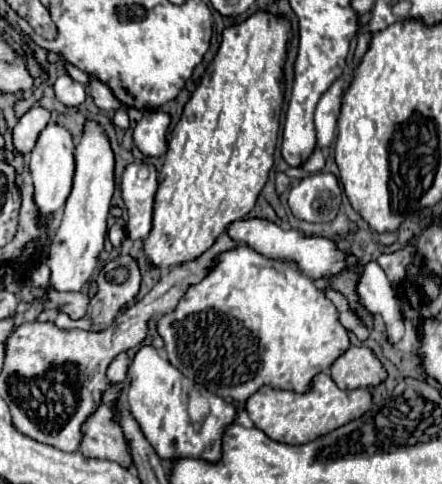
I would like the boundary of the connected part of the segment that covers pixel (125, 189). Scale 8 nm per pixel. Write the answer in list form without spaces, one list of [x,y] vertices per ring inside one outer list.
[[[128,164],[122,178],[122,198],[128,208],[126,234],[130,240],[144,240],[152,230],[152,204],[158,188],[152,164]]]

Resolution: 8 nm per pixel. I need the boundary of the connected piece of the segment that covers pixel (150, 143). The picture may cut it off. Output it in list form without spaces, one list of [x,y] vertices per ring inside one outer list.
[[[160,110],[144,112],[144,118],[134,126],[134,144],[146,156],[164,156],[166,130],[170,116]]]

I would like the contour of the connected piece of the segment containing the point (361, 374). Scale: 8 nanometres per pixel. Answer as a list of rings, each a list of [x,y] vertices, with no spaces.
[[[350,346],[330,366],[330,376],[342,390],[370,388],[386,378],[386,370],[366,346]]]

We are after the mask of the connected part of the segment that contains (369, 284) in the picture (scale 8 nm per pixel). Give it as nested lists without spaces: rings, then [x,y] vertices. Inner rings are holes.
[[[370,260],[364,266],[364,272],[358,278],[356,284],[358,304],[366,308],[372,316],[382,316],[384,332],[390,344],[396,344],[404,336],[404,322],[406,316],[400,308],[396,292],[392,294],[392,284],[388,282],[384,270],[378,266],[378,262]]]

